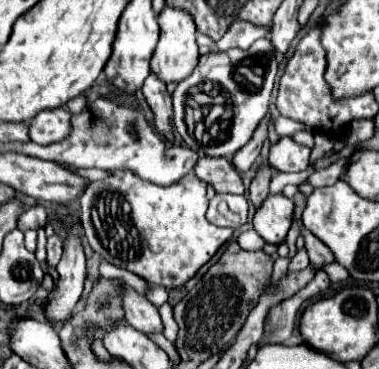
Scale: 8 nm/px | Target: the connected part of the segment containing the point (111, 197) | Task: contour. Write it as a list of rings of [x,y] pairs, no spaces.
[[[111,171],[109,177],[101,181],[91,181],[79,203],[81,203],[81,225],[89,245],[101,255],[101,259],[123,267],[153,285],[161,285],[165,289],[175,289],[185,285],[215,253],[217,249],[233,235],[231,229],[211,225],[205,219],[207,183],[203,183],[195,173],[187,173],[179,183],[171,183],[167,187],[155,185],[151,181],[139,179],[133,171]]]

